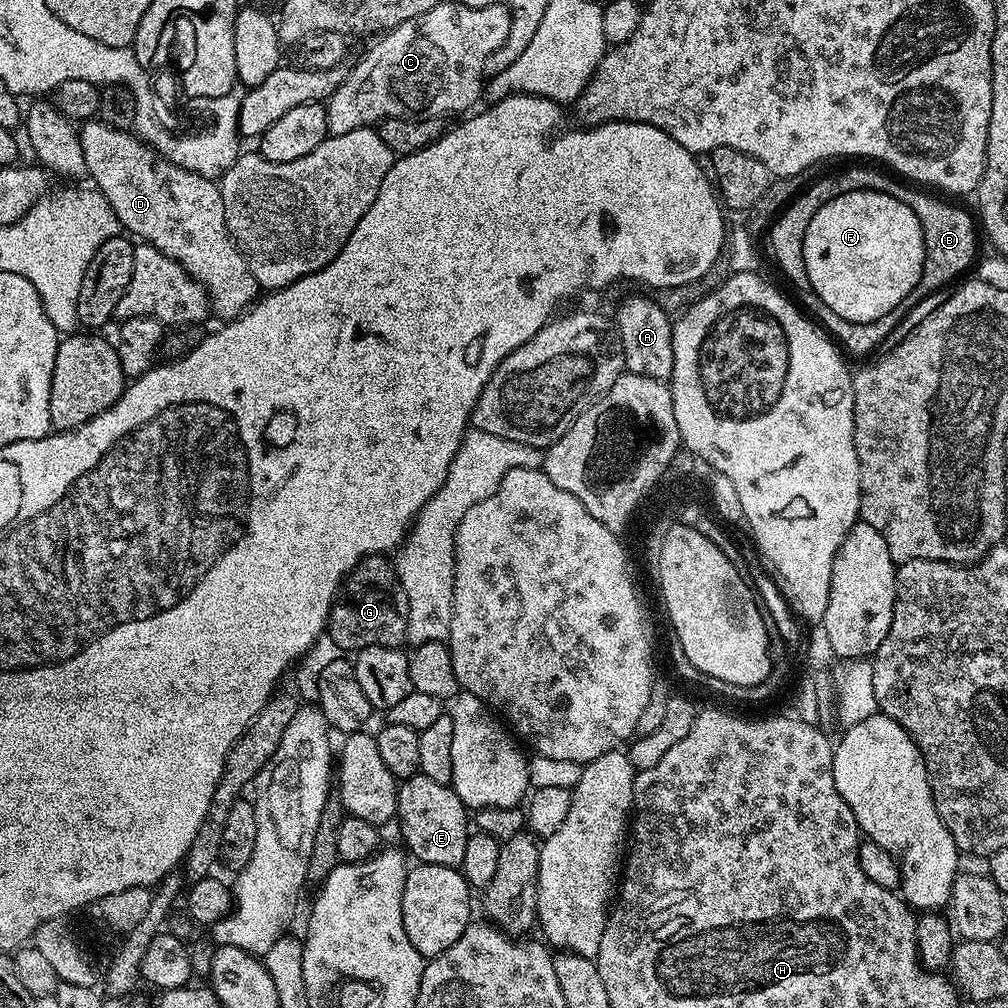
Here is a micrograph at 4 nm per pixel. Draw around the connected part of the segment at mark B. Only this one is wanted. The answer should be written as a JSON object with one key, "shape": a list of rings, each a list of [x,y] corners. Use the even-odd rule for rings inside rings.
{"shape":[[[868,166],[868,190],[873,192],[889,192],[892,196],[897,196],[902,202],[914,210],[918,222],[922,226],[922,238],[924,239],[924,265],[922,274],[914,286],[911,299],[924,300],[931,292],[936,292],[939,288],[944,288],[955,276],[963,277],[968,267],[970,269],[977,263],[976,256],[976,232],[978,236],[978,224],[964,208],[959,208],[956,203],[948,198],[941,198],[931,191],[920,186],[913,186],[908,182],[901,182],[895,175],[887,174],[883,176],[879,172],[881,169],[876,166]]]}

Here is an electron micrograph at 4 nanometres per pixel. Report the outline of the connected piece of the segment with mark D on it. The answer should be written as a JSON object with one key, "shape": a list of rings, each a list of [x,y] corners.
{"shape":[[[99,118],[81,123],[78,131],[82,142],[82,156],[86,158],[87,179],[92,179],[96,183],[93,184],[95,191],[101,192],[106,202],[110,202],[125,233],[131,234],[137,241],[153,244],[155,248],[162,250],[162,254],[178,261],[189,276],[206,289],[213,317],[221,316],[221,321],[224,322],[235,320],[256,303],[262,289],[247,264],[247,258],[228,232],[220,185],[215,179],[165,160],[139,136],[123,128],[110,126]]]}

